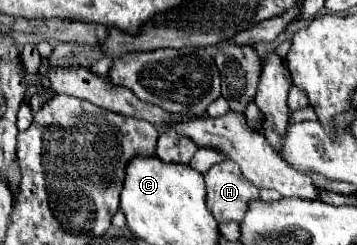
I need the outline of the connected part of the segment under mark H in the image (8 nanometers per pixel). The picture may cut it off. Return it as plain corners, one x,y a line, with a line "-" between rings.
222,161
204,173
206,205
218,223
242,223
250,201
260,199
260,191
242,175
240,167

